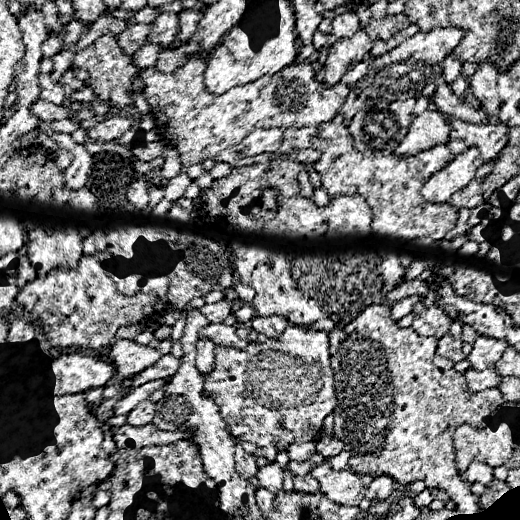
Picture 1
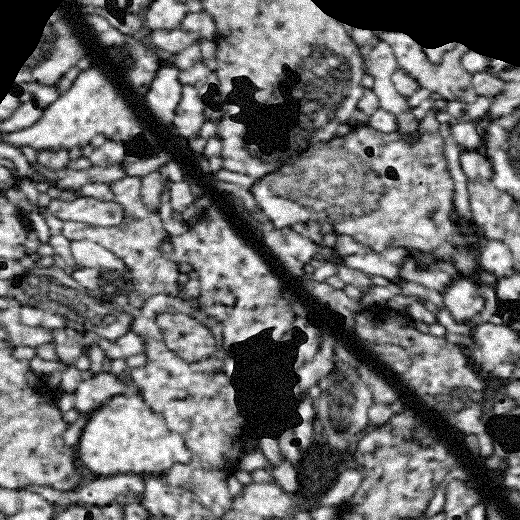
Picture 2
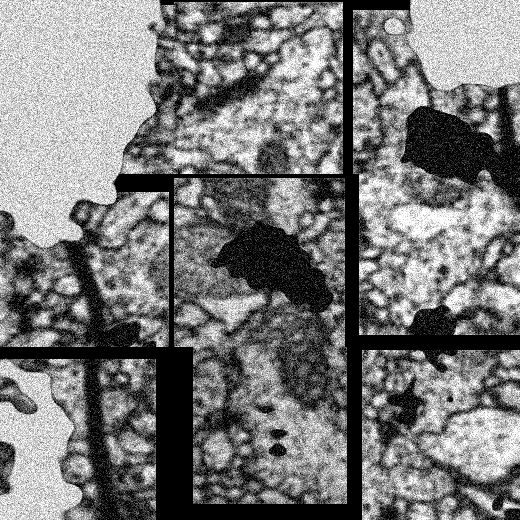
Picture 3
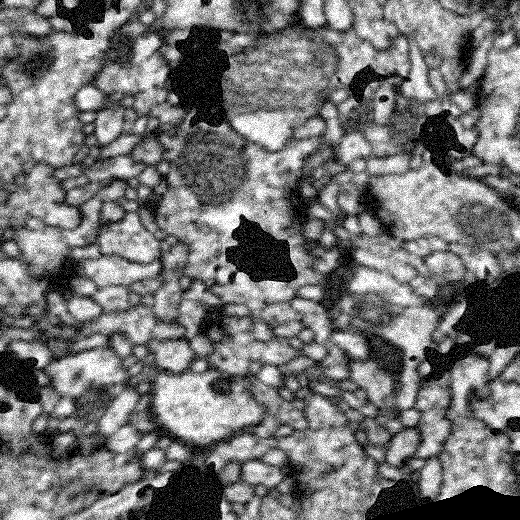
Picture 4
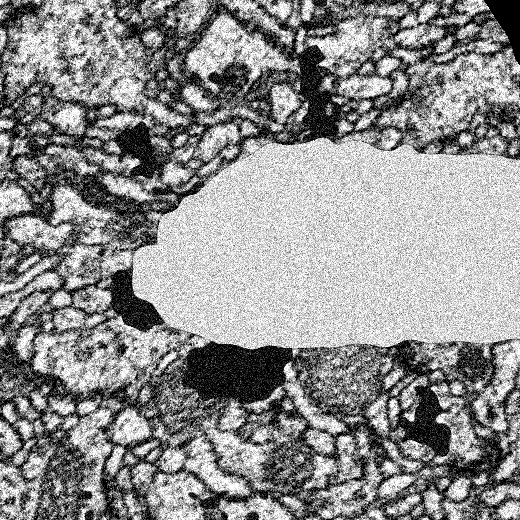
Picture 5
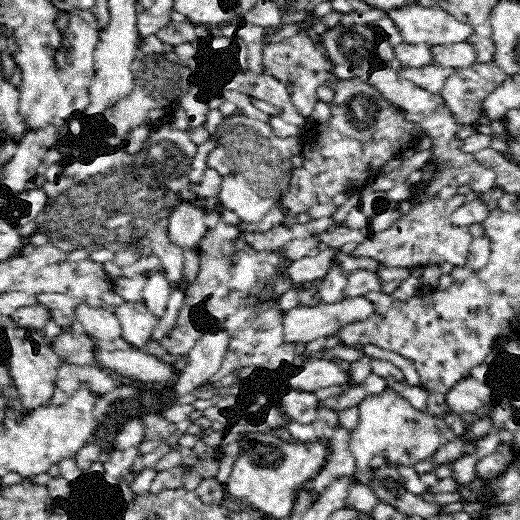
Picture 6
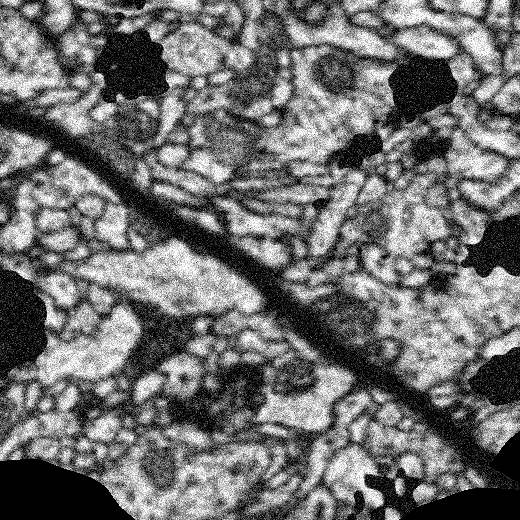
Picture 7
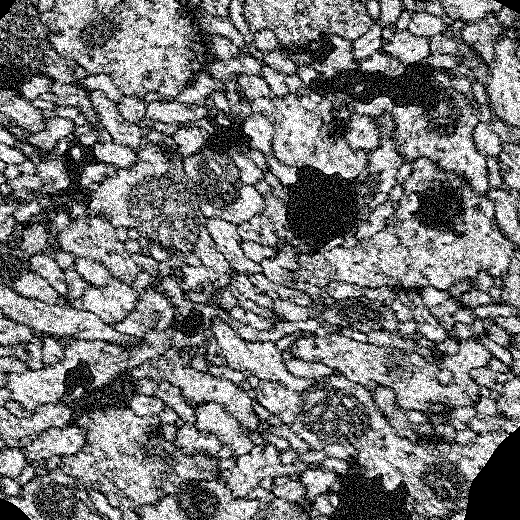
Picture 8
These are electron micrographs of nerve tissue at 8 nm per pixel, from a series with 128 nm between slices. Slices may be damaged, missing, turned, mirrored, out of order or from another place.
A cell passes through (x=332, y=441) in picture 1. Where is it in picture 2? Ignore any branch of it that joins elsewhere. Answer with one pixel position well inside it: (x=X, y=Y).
(x=367, y=104)

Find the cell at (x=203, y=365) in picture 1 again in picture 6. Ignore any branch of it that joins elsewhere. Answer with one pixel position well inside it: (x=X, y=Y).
(x=183, y=223)

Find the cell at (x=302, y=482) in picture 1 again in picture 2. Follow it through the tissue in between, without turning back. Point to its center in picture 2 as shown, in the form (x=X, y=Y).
(x=407, y=87)

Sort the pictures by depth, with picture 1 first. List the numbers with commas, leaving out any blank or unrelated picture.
1, 2, 3, 4, 5, 6, 7, 8

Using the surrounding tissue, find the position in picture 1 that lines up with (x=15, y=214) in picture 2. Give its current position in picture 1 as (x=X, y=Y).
(x=501, y=121)

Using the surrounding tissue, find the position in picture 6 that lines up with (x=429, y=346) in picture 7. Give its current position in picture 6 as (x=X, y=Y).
(x=411, y=371)

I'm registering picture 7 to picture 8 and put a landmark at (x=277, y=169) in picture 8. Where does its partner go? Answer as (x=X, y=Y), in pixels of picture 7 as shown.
(x=186, y=84)

